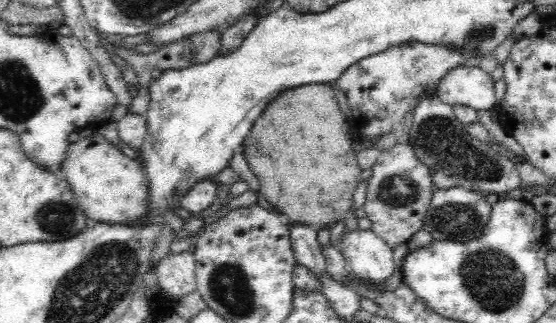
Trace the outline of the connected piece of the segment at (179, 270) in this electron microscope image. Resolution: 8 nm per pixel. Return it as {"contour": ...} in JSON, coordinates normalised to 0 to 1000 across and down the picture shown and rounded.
{"contour":[[[345,765],[324,783],[300,783],[284,805],[279,836],[291,910],[324,929],[326,916],[354,898],[351,830],[353,796]]]}

